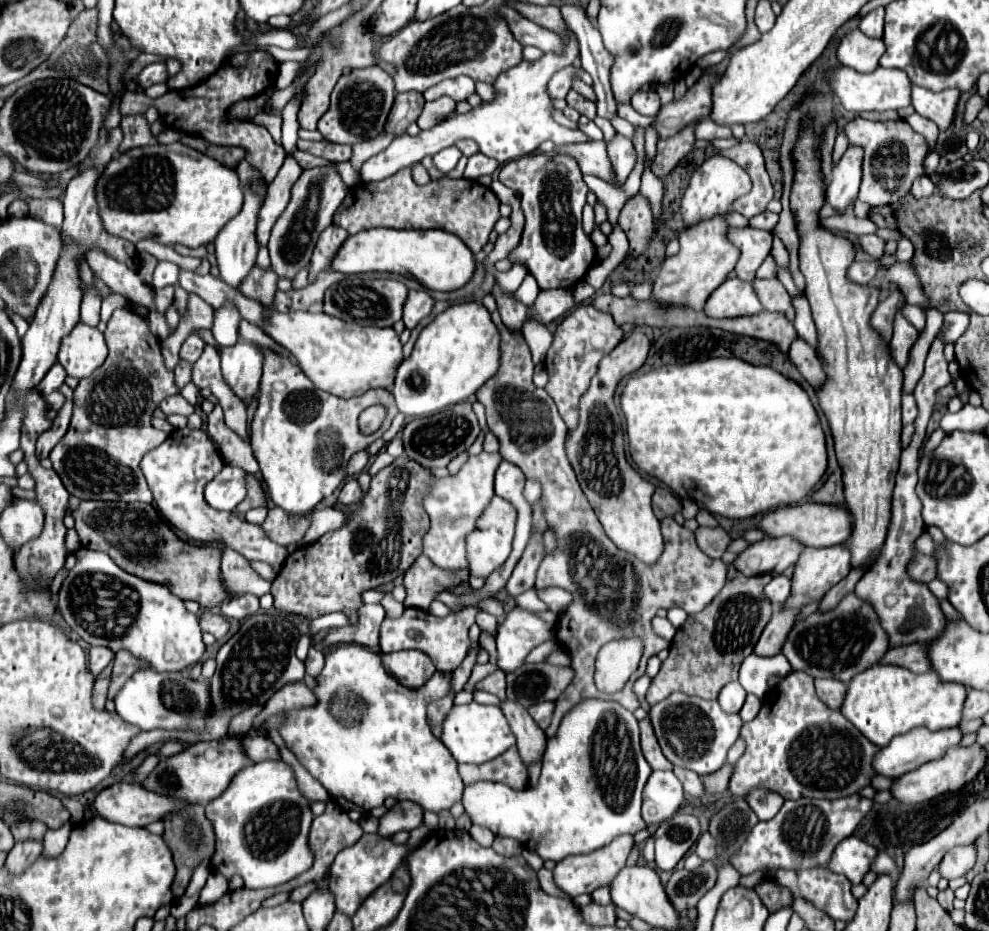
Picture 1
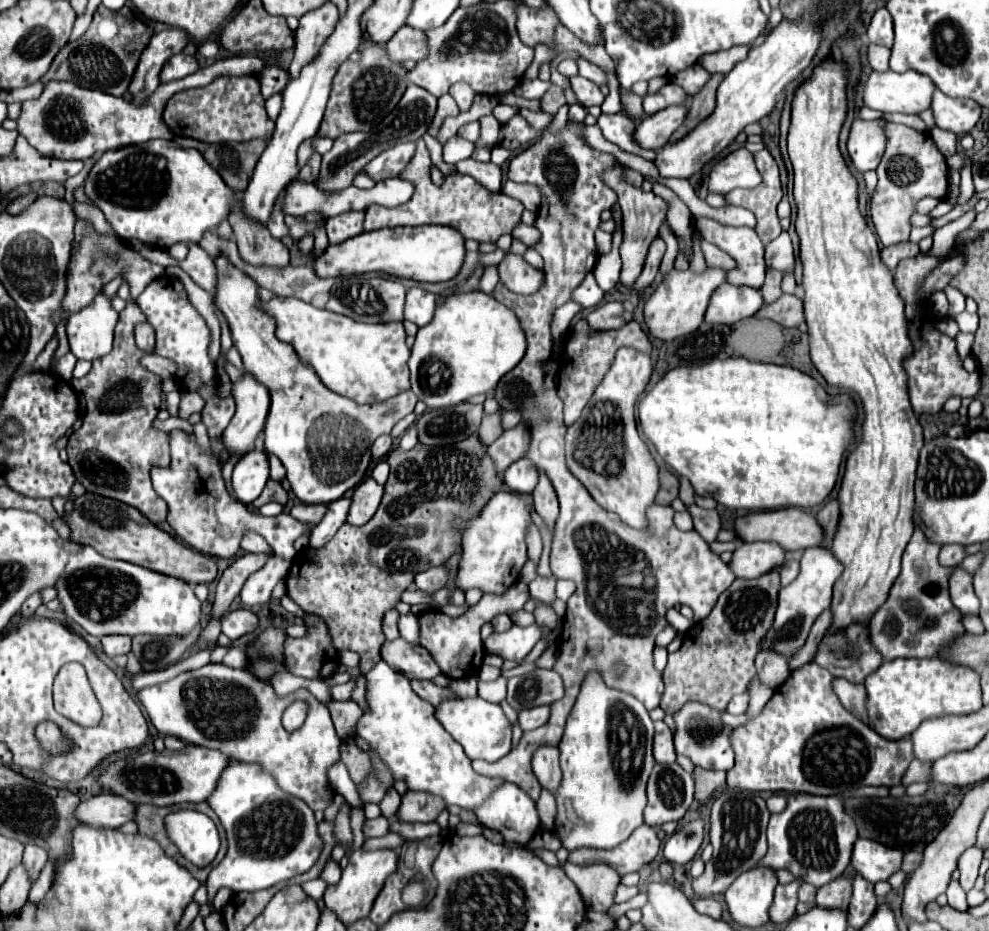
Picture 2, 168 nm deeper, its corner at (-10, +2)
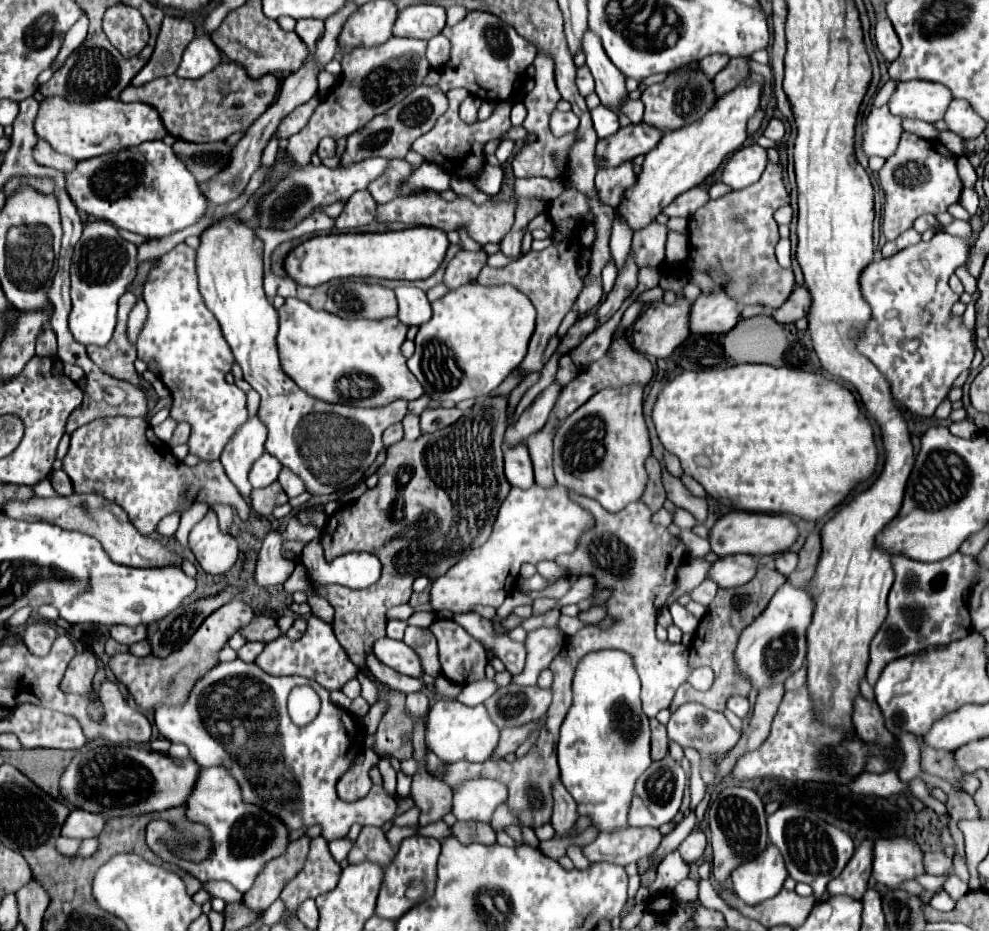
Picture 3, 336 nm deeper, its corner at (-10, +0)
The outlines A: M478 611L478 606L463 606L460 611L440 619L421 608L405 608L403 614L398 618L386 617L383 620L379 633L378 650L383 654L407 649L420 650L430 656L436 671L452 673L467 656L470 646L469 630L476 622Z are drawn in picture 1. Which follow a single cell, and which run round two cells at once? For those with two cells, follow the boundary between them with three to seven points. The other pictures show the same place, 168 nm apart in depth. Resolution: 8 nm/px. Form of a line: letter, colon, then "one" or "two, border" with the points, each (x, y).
A: one

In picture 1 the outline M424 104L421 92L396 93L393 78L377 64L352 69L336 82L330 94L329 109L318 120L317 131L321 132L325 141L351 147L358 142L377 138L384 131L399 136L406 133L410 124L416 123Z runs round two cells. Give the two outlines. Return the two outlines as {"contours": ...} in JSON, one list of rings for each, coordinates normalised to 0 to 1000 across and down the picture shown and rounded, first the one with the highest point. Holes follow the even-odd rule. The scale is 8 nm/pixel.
{"contours":[[[[383,70],[356,74],[351,81],[345,81],[334,101],[334,114],[322,129],[321,141],[325,142],[329,151],[344,156],[358,157],[362,153],[375,150],[388,144],[389,133],[398,112],[400,97],[397,84]]],[[[426,99],[400,100],[398,112],[389,133],[389,141],[398,146],[410,144],[414,134],[421,132],[428,119],[429,112],[431,110]]]]}

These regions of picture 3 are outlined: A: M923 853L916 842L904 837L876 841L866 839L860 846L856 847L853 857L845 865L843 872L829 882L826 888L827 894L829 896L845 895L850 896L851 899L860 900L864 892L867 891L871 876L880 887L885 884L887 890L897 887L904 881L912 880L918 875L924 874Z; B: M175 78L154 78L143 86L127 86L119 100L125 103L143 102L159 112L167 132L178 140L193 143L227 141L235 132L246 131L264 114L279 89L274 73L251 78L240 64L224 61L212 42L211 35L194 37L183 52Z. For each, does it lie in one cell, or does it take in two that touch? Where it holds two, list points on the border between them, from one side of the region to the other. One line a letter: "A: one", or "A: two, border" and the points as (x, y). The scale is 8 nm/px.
A: two, border (874, 841), (871, 849), (871, 875)
B: two, border (223, 61), (198, 78), (178, 76)

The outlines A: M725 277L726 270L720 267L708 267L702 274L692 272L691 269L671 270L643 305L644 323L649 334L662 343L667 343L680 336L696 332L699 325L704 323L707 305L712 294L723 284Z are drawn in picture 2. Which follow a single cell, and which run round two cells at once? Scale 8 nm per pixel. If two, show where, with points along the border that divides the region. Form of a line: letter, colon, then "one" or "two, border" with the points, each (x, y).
A: one

